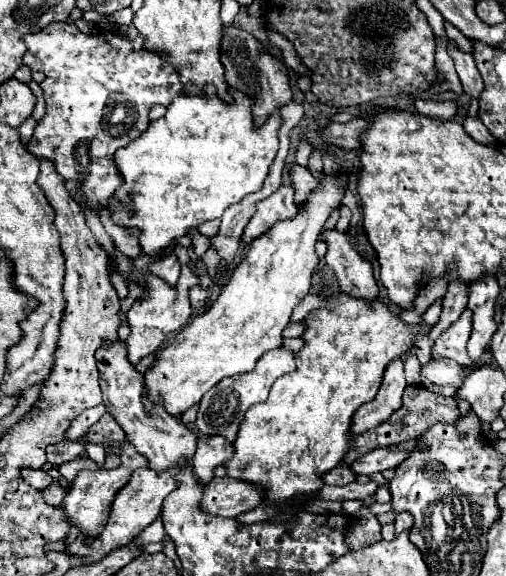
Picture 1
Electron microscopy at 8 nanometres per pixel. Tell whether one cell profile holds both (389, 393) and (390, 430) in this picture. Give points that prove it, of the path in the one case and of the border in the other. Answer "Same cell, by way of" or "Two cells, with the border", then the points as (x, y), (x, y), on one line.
Two cells, with the border (353, 441), (359, 435), (364, 435), (367, 431), (380, 427), (402, 407), (402, 396), (408, 385)

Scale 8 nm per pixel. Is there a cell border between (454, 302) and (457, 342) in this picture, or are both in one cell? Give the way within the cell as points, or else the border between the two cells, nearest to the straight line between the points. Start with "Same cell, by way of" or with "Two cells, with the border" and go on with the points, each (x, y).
Two cells, with the border (433, 342), (446, 328), (455, 323), (461, 316), (461, 313), (468, 308)

